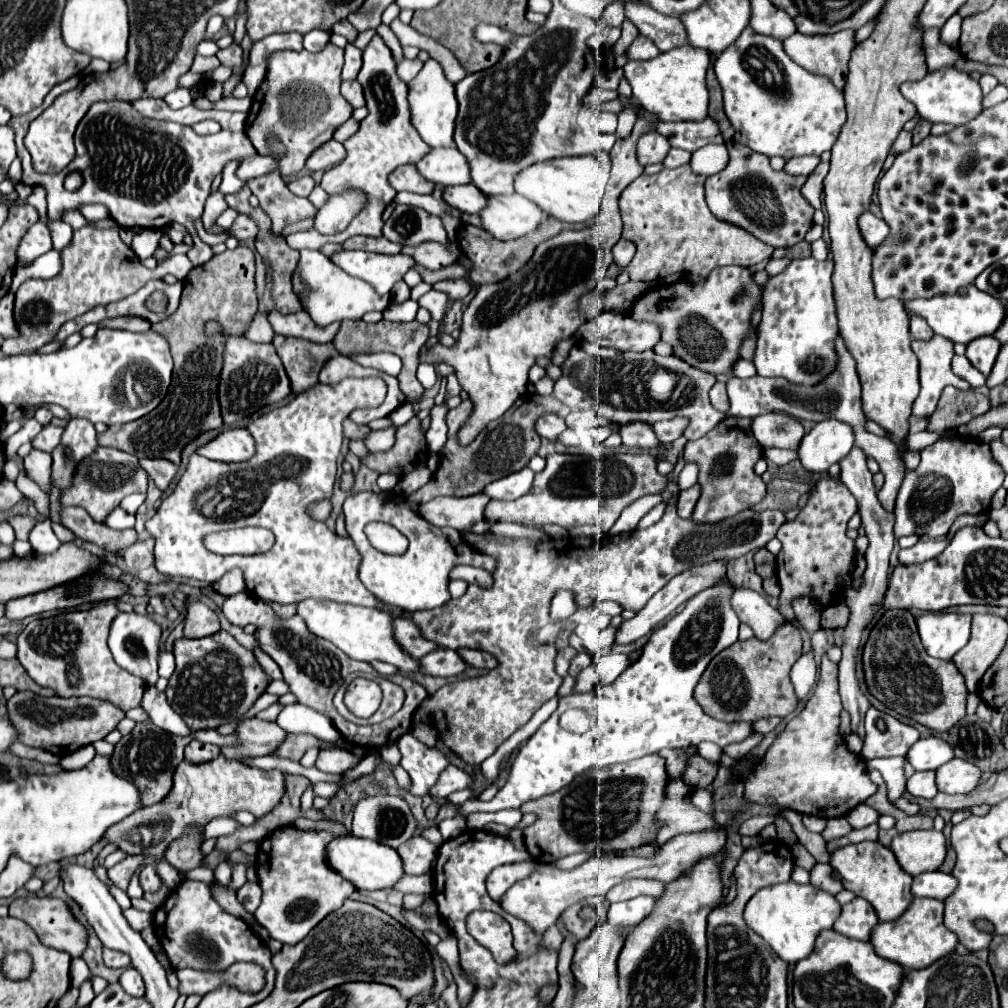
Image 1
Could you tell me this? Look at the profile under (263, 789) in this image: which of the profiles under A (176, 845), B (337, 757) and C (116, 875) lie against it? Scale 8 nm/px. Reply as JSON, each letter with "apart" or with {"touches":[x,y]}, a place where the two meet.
{"A":{"touches":[180,835]},"B":"apart","C":{"touches":[138,854]}}

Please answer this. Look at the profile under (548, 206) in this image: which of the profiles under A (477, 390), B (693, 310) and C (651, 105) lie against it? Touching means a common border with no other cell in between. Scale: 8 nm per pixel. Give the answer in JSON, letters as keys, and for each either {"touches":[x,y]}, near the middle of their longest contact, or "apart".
{"A":{"touches":[600,203]},"B":"apart","C":"apart"}

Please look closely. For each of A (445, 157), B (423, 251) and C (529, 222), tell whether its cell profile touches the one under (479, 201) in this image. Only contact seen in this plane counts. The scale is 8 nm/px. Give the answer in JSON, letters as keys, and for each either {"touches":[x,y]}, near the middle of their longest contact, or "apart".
{"A":{"touches":[457,184]},"B":"apart","C":{"touches":[485,205]}}

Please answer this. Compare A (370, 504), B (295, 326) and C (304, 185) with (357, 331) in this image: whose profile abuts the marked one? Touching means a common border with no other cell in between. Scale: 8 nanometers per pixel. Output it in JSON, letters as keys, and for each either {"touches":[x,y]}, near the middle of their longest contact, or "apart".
{"A":"apart","B":{"touches":[338,331]},"C":"apart"}

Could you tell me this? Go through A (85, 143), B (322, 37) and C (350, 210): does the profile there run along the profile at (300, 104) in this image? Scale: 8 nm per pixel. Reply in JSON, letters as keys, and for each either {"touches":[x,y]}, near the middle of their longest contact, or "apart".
{"A":{"touches":[250,141]},"B":{"touches":[316,51]},"C":"apart"}

